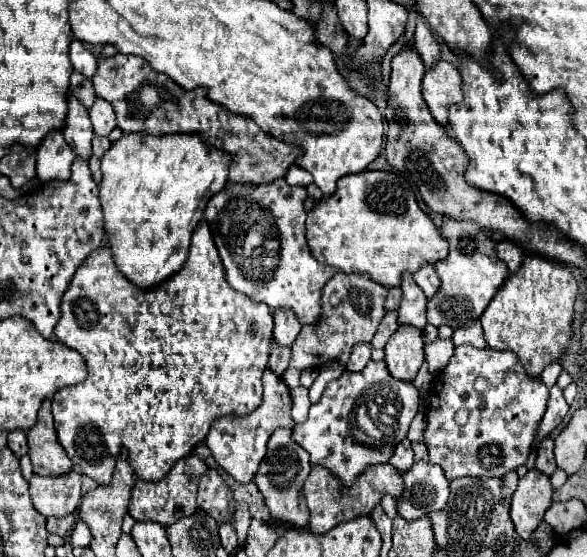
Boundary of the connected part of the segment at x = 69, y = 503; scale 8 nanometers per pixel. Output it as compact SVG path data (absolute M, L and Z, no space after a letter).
M68 472L66 476L38 476L30 480L30 496L34 508L48 516L68 516L78 508L82 496L82 480L78 472Z

